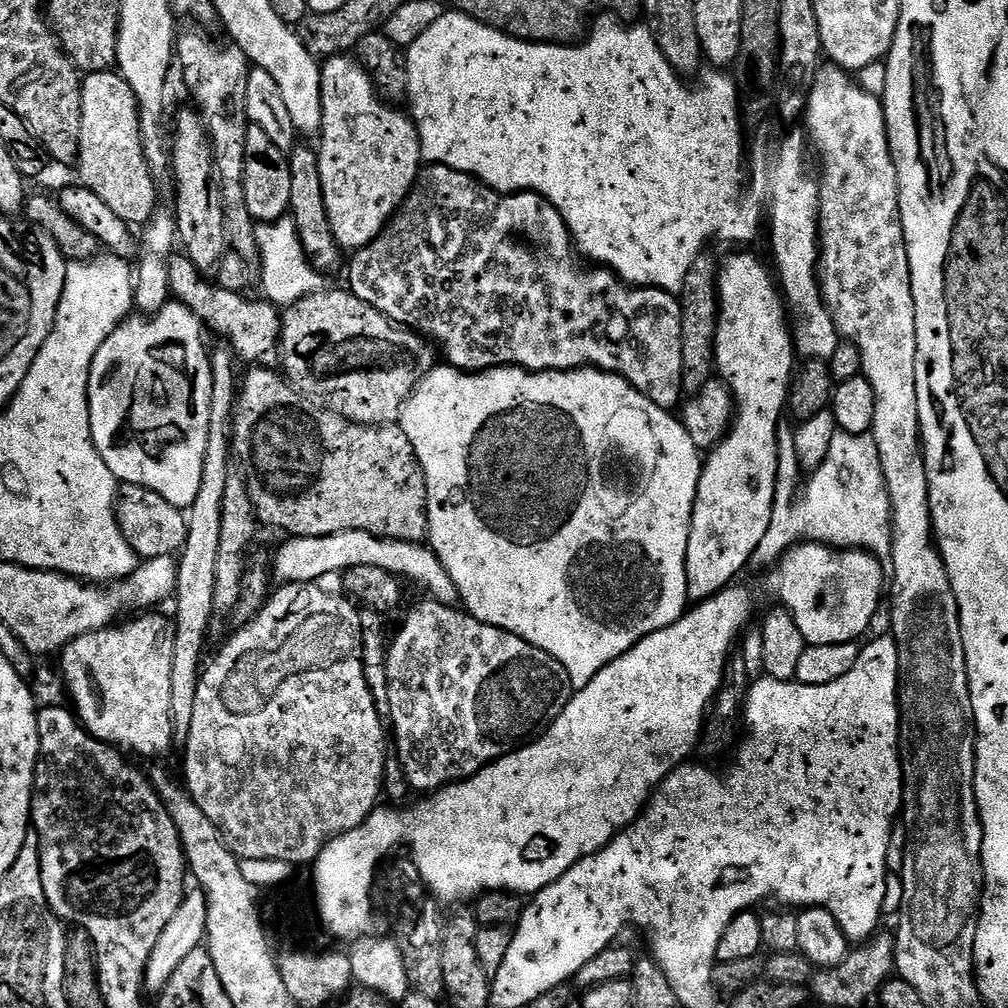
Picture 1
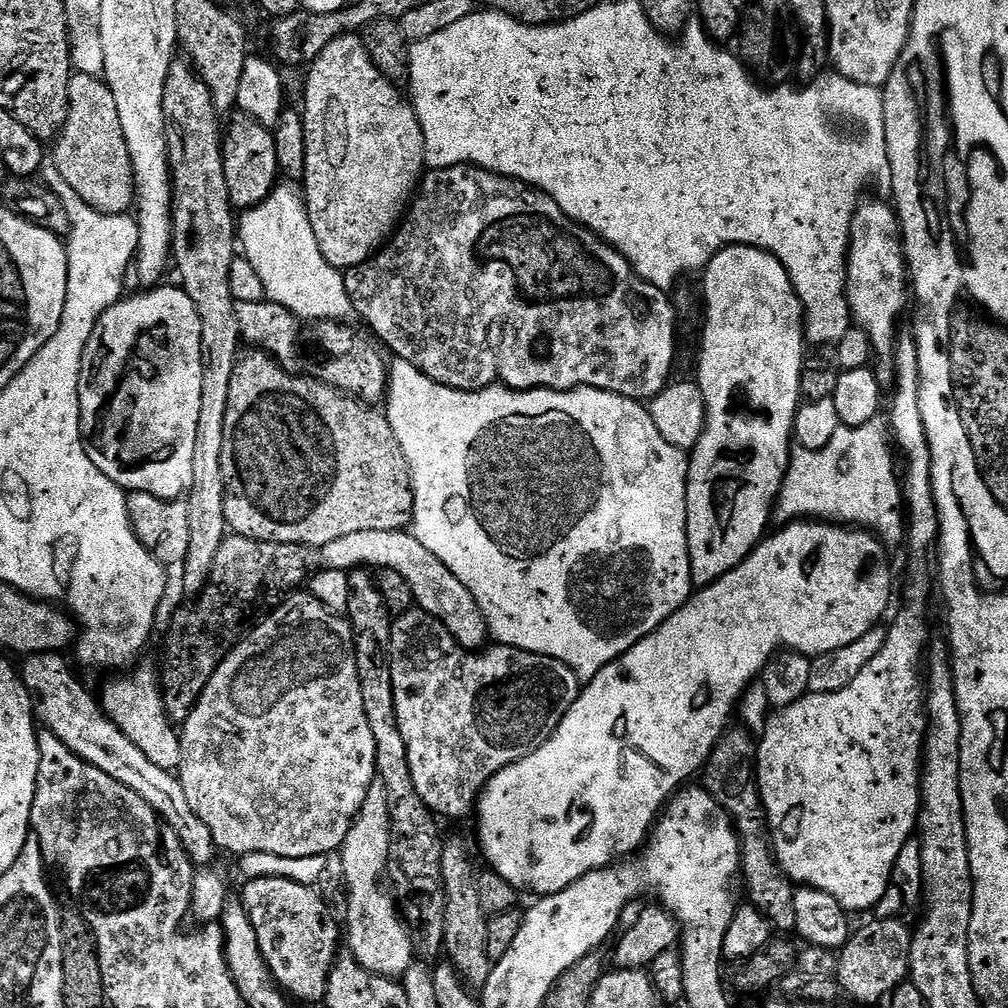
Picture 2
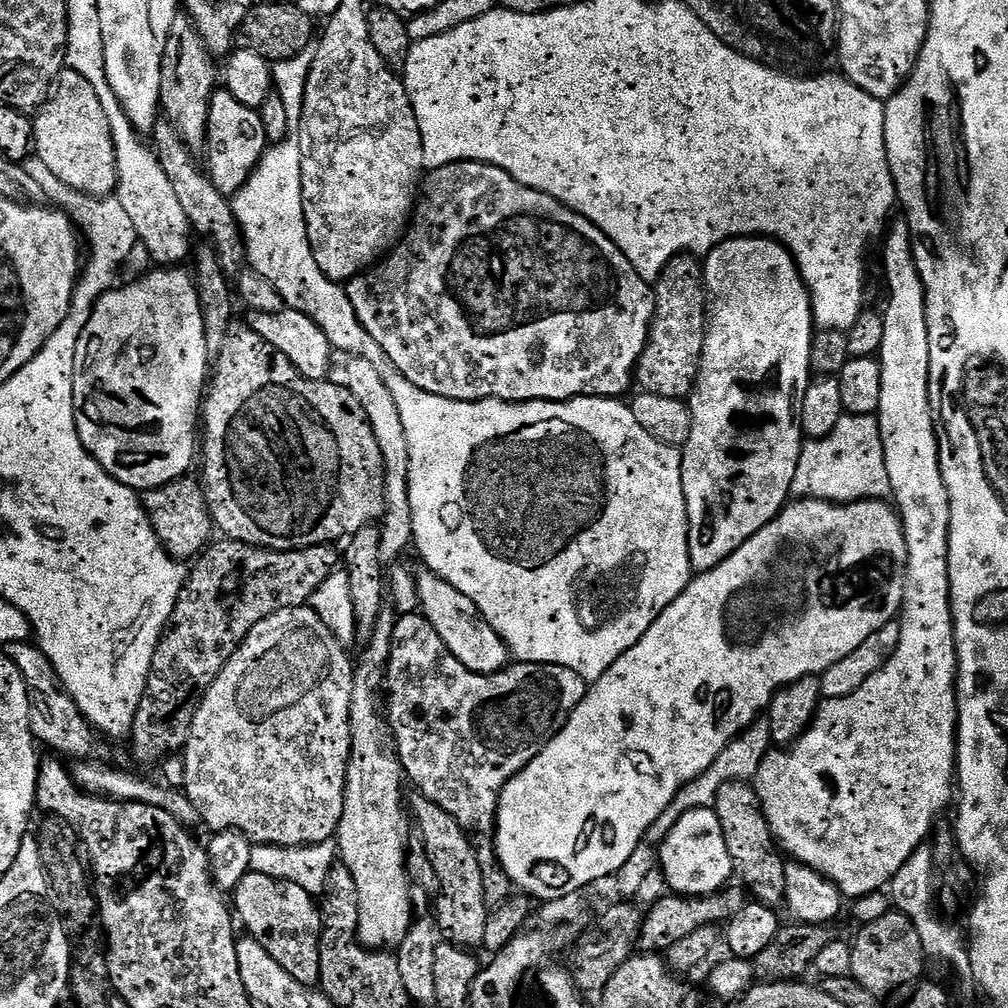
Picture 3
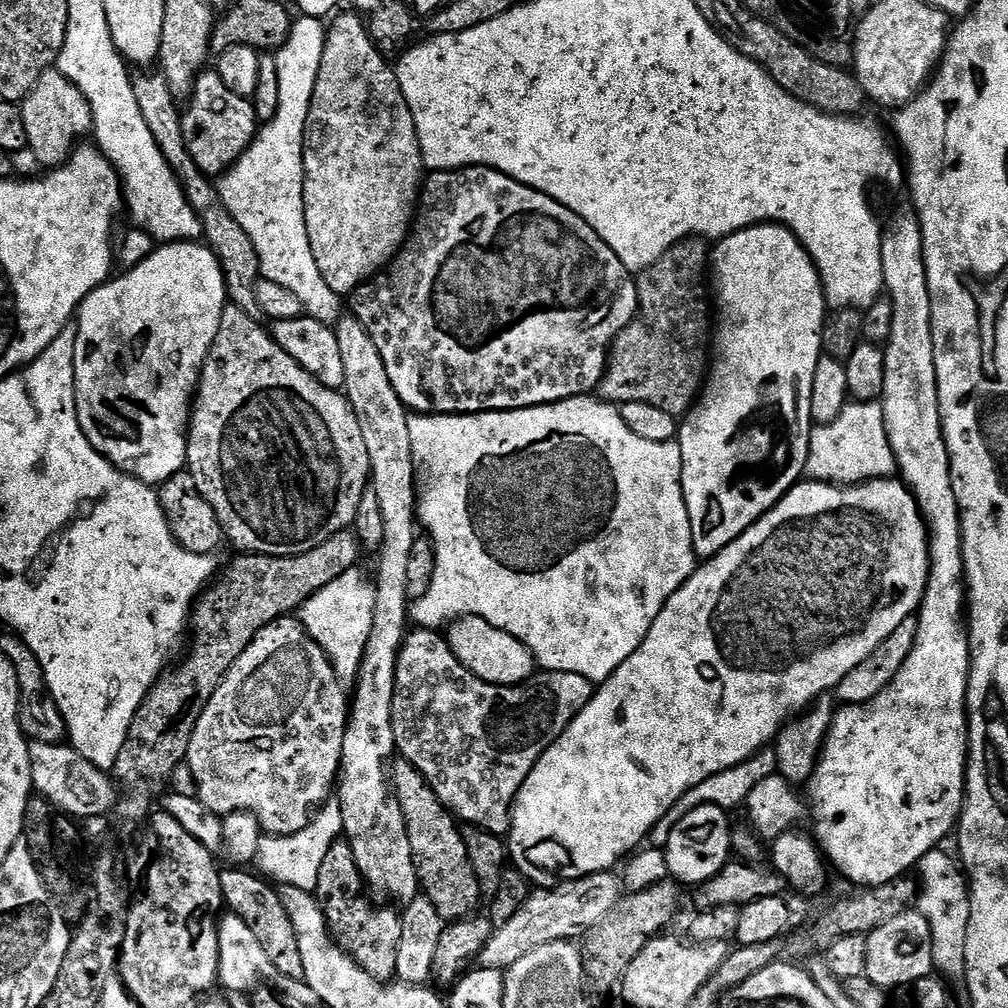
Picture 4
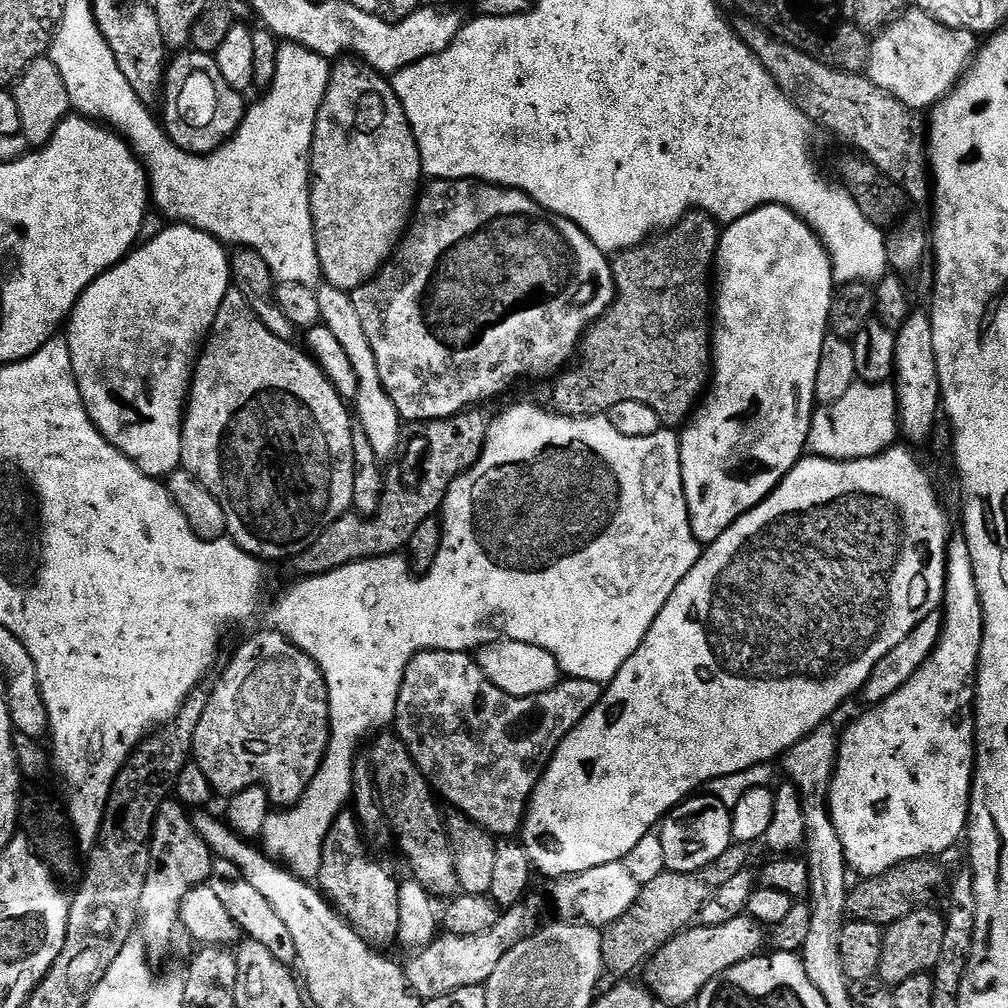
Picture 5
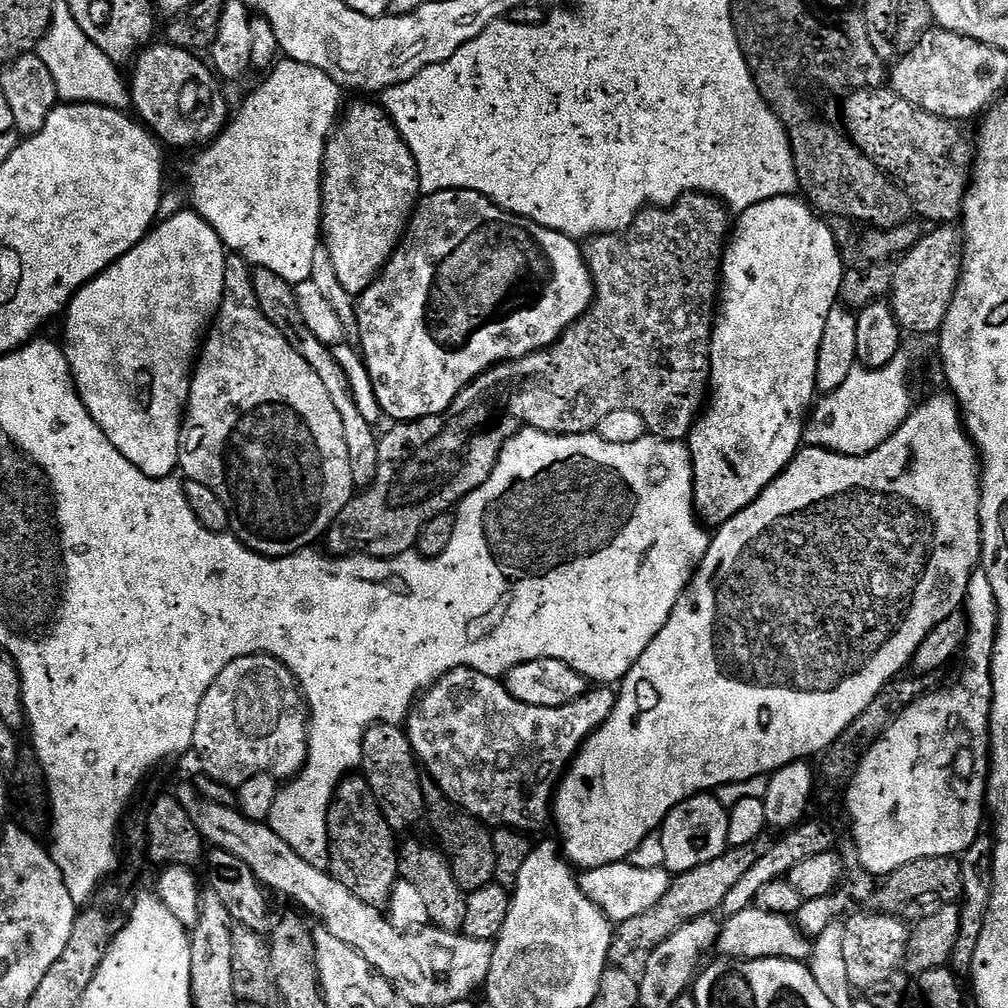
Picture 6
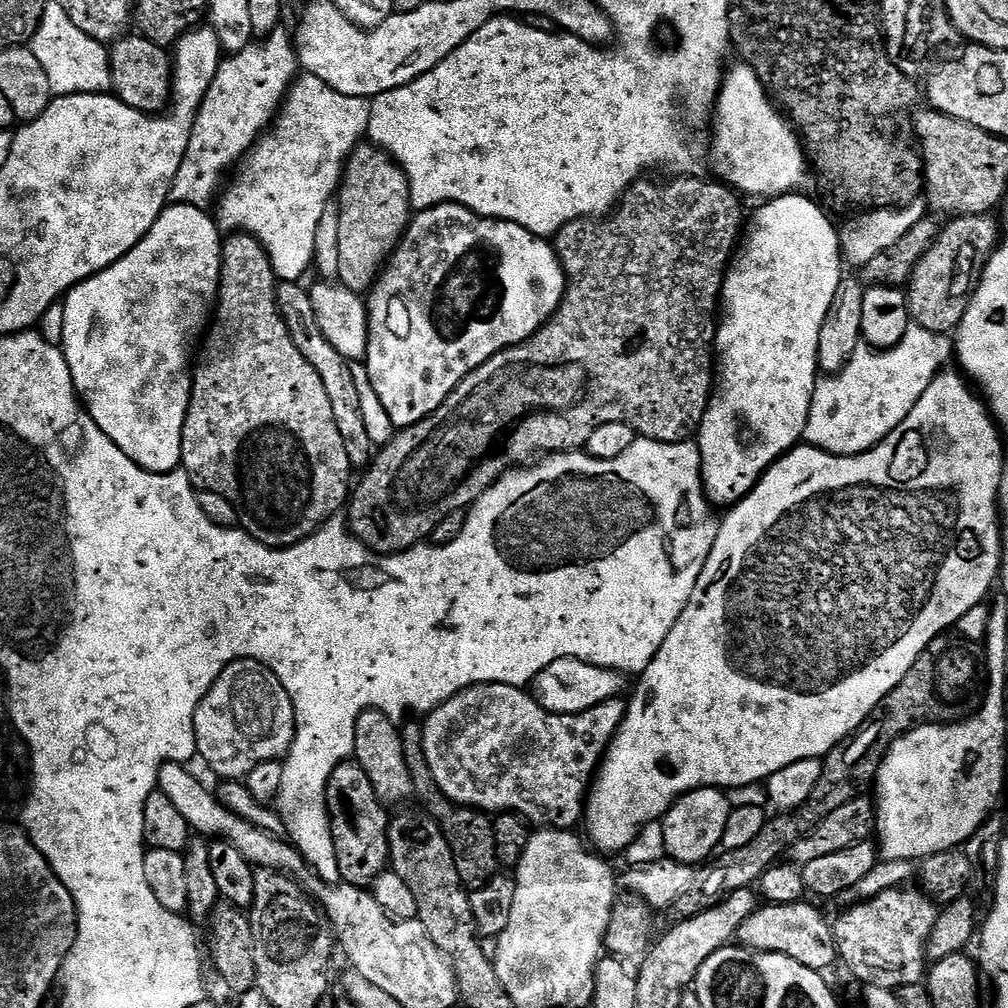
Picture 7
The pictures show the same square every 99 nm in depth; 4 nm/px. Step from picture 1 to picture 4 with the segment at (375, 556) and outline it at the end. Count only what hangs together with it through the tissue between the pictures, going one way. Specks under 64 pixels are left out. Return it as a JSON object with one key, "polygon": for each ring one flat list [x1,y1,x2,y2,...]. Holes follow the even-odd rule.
{"polygon":[[461,616,459,620,453,620,447,629,446,639,454,658,458,658,470,674,491,684,521,684,537,671,536,659,525,644,506,634,506,630,498,630,477,616]]}

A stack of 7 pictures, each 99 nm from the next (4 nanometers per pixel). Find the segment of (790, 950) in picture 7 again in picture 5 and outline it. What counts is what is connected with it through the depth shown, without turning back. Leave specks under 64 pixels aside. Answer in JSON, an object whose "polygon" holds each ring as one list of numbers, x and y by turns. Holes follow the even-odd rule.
{"polygon":[[747,914,734,918,734,922,686,928,670,942,666,942,666,946,662,946,662,950,658,950,656,955,648,961,646,987,657,1001,664,1003,665,1000,668,1004,688,1004,695,996,699,997,703,993,704,987,714,978,718,978,718,974,722,974,730,966,738,966,738,962,746,962,750,958,761,955,765,951,764,944,766,948,765,925,759,924]]}

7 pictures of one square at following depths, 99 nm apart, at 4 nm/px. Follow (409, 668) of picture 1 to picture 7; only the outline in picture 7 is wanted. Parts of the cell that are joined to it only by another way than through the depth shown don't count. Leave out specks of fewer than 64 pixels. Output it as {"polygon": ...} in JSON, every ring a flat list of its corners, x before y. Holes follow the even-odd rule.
{"polygon":[[475,684,472,688,454,694,454,698,442,702,442,706,438,706,423,717,424,757,430,766,430,774,434,778,434,782,438,782,442,794,446,794,446,798,450,798,456,804,463,804,465,808,475,808,485,814,515,814,532,826,572,830,577,827,576,823,578,825,581,823,590,785,627,713,627,703,623,699,617,698,602,702,598,706,578,714,554,714,547,712,524,688,515,688,509,684]]}

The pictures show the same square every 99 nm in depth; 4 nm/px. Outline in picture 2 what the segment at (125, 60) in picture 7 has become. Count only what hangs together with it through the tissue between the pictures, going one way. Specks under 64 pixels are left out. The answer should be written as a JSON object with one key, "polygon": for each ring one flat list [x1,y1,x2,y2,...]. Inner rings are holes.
{"polygon":[[237,111,232,118,222,132,228,199,232,201,233,209,247,210,258,206,277,188,279,180,276,179,281,179,282,173,272,137,273,129,241,111]]}

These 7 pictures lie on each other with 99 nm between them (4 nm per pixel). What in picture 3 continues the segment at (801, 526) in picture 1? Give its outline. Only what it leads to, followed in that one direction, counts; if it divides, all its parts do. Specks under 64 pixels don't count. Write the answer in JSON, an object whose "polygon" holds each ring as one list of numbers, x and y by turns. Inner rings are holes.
{"polygon":[[844,415,820,440,809,439,798,458,798,470,794,470,791,495,805,500,828,500,832,504,853,504,855,500,887,501,892,496,890,474,886,474,886,454,882,450,880,422,876,416]]}

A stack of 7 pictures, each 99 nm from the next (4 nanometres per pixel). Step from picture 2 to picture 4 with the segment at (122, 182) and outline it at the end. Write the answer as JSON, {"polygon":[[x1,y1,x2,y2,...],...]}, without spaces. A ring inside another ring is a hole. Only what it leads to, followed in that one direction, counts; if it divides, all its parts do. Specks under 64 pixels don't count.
{"polygon":[[56,66,47,68,42,78,38,78,36,88,24,97,20,109,22,119,26,121,27,147,34,150,34,158,38,158,40,165,48,170,60,167,72,149,87,137,84,135,92,132,90,102,82,90,78,90,78,86,74,86,74,82,61,74]]}

